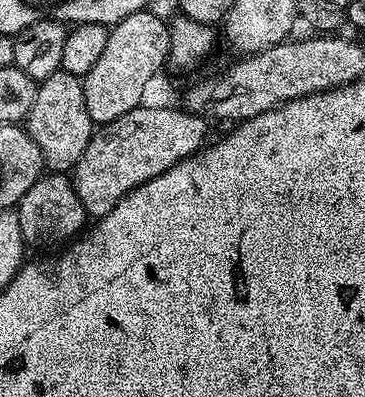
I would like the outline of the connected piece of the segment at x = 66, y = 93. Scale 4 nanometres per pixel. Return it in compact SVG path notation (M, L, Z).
M57 70L35 88L33 109L29 109L25 129L37 141L43 154L44 164L55 173L74 172L85 145L89 145L93 124L89 109L85 109L85 93L82 78L65 70Z

